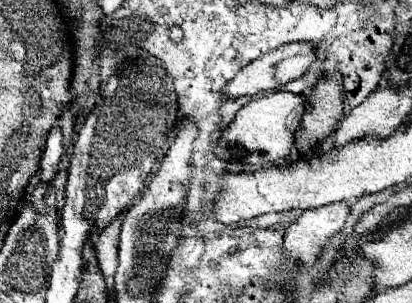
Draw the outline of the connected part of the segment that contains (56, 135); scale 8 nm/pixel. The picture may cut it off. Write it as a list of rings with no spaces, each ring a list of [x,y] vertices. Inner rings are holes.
[[[56,126],[50,134],[48,134],[48,140],[46,140],[46,150],[42,154],[42,162],[40,162],[40,176],[36,176],[34,180],[30,180],[30,186],[32,188],[34,184],[38,182],[50,182],[58,176],[58,172],[62,170],[62,162],[64,162],[64,156],[66,156],[66,146],[64,146],[64,134],[62,130]]]

